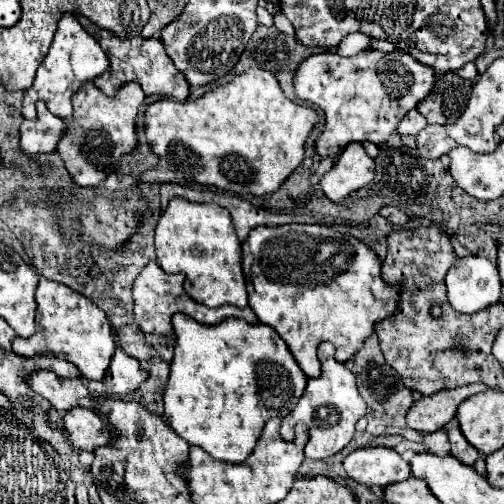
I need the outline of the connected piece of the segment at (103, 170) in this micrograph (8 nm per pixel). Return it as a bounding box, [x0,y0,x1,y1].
[58,82,144,186]

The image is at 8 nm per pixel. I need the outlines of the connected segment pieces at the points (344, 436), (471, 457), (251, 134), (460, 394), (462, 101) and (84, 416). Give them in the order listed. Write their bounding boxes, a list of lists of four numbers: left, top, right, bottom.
[[290,342,366,460],[448,426,478,466],[146,68,318,194],[406,384,486,432],[418,72,472,124],[64,408,112,452]]

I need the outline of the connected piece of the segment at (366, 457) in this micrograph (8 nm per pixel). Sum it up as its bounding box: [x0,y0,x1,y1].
[346,448,410,486]

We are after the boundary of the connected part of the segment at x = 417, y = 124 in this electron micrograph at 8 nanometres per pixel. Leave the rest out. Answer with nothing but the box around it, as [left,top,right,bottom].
[398,108,426,136]

